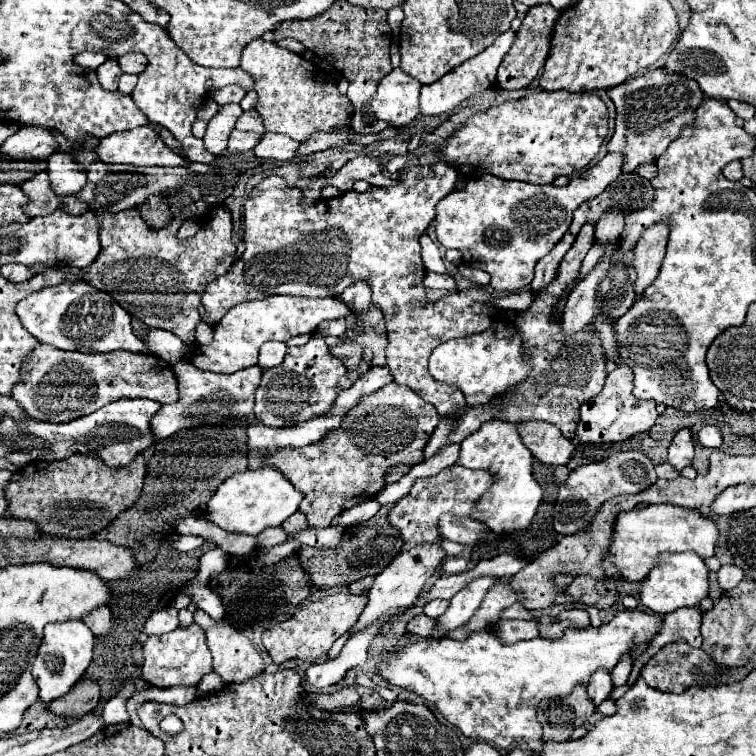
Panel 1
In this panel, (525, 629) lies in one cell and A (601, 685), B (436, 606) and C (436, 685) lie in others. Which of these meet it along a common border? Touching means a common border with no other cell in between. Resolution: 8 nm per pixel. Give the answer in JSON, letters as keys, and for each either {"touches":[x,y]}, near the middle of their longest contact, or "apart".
{"A":"apart","B":"apart","C":{"touches":[513,642]}}

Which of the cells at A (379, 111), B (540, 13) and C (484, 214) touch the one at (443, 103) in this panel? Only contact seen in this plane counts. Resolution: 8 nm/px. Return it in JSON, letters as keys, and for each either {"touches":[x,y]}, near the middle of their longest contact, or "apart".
{"A":{"touches":[418,101]},"B":{"touches":[503,58]},"C":"apart"}

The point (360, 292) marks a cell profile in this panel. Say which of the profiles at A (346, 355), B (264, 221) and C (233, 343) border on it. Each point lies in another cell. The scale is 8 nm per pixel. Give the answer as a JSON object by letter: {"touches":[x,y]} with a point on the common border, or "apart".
{"A":"apart","B":{"touches":[357,282]},"C":{"touches":[347,305]}}

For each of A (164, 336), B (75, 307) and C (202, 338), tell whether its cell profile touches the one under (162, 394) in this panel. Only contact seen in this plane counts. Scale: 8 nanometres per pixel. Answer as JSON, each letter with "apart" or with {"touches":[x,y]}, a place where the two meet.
{"A":{"touches":[160,358]},"B":{"touches":[92,352]},"C":"apart"}

